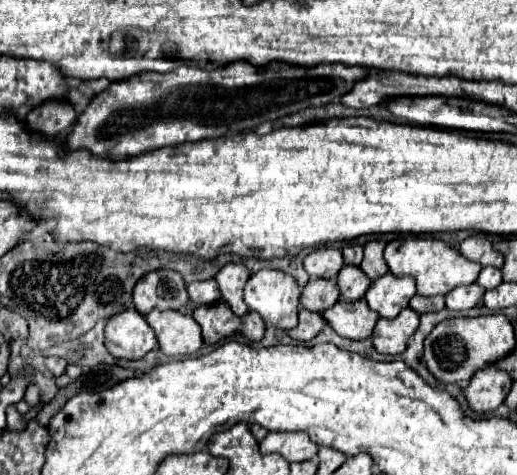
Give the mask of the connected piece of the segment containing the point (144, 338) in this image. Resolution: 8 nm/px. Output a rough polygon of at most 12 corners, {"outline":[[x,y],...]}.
{"outline":[[135,308],[105,326],[105,346],[117,358],[143,358],[153,328]]}

